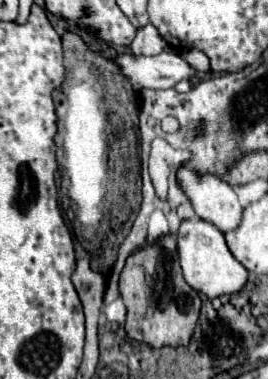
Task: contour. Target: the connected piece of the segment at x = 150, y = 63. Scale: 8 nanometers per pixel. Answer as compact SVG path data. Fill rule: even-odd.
M119 52L113 62L133 86L141 88L173 88L179 80L189 80L195 74L195 70L175 52L161 52L151 58Z

